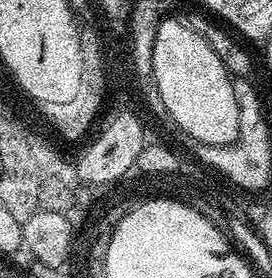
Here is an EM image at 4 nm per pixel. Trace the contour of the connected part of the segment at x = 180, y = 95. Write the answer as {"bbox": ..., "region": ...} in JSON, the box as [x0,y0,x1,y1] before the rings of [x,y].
{"bbox":[152,18,239,144],"region":[[[166,18],[158,26],[153,41],[152,83],[157,83],[157,92],[161,95],[161,104],[169,111],[169,116],[198,144],[231,144],[239,134],[239,104],[235,102],[233,89],[234,77],[225,63],[207,46],[195,30],[191,30],[180,19]]]}

